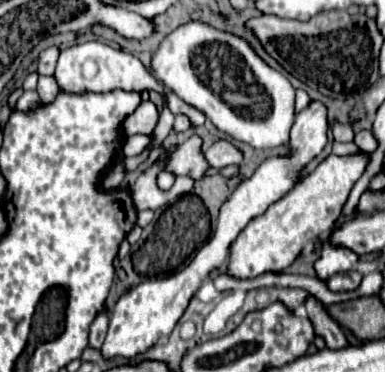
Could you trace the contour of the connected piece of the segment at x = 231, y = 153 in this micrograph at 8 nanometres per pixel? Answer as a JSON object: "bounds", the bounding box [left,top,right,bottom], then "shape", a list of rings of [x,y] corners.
{"bounds":[206,139,242,169],"shape":[[[218,139],[208,151],[206,151],[206,159],[210,161],[212,167],[220,169],[220,167],[226,167],[226,165],[232,165],[232,163],[240,163],[242,161],[242,151],[230,143],[230,141],[224,141],[224,139]]]}

